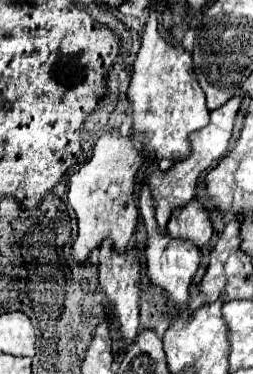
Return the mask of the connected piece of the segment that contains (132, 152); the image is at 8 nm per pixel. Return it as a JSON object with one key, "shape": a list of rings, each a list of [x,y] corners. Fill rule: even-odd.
{"shape":[[[115,129],[99,137],[91,161],[69,177],[67,201],[75,209],[79,225],[79,235],[71,255],[79,265],[83,265],[89,253],[105,239],[113,243],[115,253],[125,253],[125,247],[135,231],[139,215],[133,185],[135,173],[141,167],[143,159],[145,155],[141,153],[141,145],[137,145],[137,141],[133,141],[129,133],[121,133],[119,129]]]}

